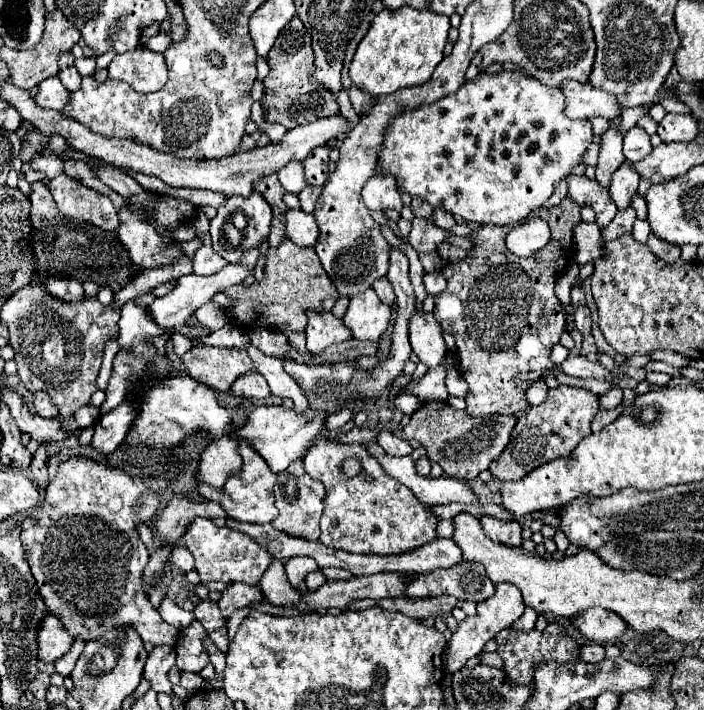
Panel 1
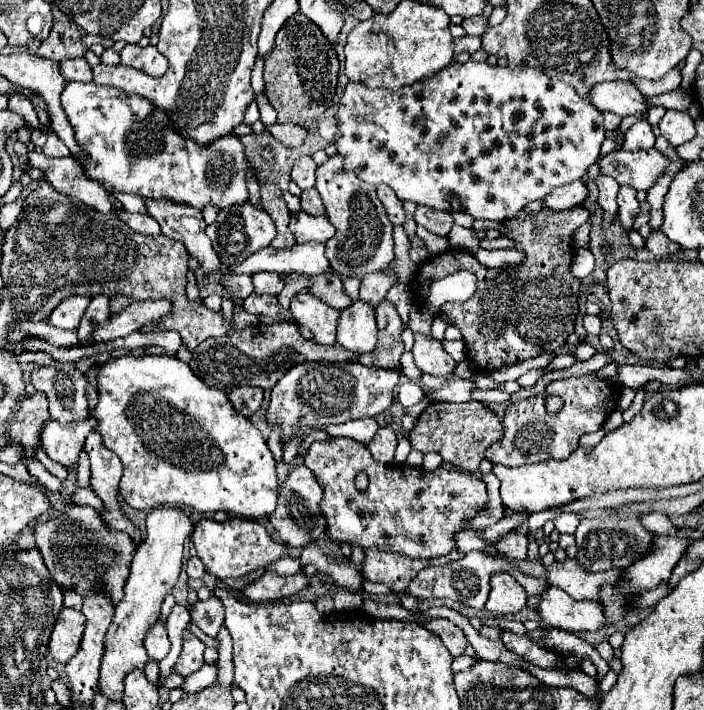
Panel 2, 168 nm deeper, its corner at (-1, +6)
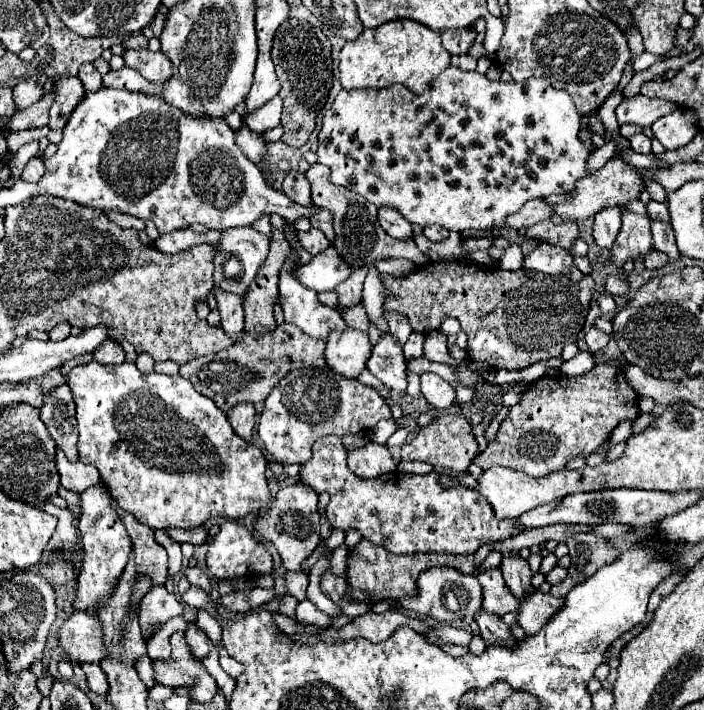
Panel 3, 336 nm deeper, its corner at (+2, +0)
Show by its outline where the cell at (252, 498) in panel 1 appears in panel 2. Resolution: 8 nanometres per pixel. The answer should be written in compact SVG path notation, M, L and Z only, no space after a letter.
M159 354L159 356L143 356L143 358L133 358L133 356L121 356L121 358L111 358L109 362L101 364L99 374L97 374L97 392L99 392L99 402L97 406L89 412L91 418L97 420L95 430L101 434L101 442L105 448L109 448L111 452L115 452L121 462L123 462L123 476L121 476L121 496L123 500L137 510L155 510L155 508L183 508L187 512L229 512L233 516L243 516L243 518L263 518L269 516L275 510L277 504L277 474L275 474L275 460L273 454L269 452L261 432L239 412L235 412L235 408L231 406L231 402L227 400L227 394L217 390L217 388L207 388L191 370L187 364L183 364L181 360L167 356L167 354Z

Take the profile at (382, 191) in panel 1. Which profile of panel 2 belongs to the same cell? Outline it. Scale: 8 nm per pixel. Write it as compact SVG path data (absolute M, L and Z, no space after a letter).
M385 184L377 186L377 196L387 212L387 218L395 224L395 226L403 226L405 224L405 212L403 212L403 204L401 200L395 196L395 192L391 192L391 188L387 188Z

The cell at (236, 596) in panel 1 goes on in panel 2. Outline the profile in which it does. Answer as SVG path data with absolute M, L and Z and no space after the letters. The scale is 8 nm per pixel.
M209 598L205 602L195 602L189 610L191 622L197 624L197 628L201 628L207 636L215 638L219 628L223 626L223 604L219 604L219 600Z

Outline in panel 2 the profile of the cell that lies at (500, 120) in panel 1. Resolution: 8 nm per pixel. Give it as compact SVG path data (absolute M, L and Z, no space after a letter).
M469 60L467 64L451 62L447 70L437 72L435 76L421 80L417 84L403 86L399 90L369 88L359 82L349 82L339 98L339 106L335 110L335 120L337 120L337 136L333 142L337 146L337 154L341 154L345 160L345 172L353 172L363 182L369 182L373 186L377 186L381 182L387 184L397 194L397 198L403 202L409 200L417 206L421 204L421 206L429 206L429 208L451 212L451 214L467 212L475 220L495 220L495 222L503 222L503 220L517 216L525 204L529 204L533 200L541 200L543 196L547 196L547 192L551 192L557 186L581 180L585 176L585 172L589 170L589 166L595 164L595 160L599 158L599 150L605 140L601 112L593 104L587 104L583 98L579 98L575 88L571 88L569 84L565 84L561 80L553 80L535 68L527 68L527 66L501 68L501 66L489 66L487 62L475 62L475 60Z

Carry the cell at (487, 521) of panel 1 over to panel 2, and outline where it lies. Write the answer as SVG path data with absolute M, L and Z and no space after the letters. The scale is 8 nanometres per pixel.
M511 532L511 536L503 536L499 544L495 546L499 554L511 558L511 560L525 560L527 556L527 536L519 532Z

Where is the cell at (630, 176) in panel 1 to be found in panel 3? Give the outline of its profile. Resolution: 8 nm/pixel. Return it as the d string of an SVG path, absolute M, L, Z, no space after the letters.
M622 210L622 228L612 246L612 262L622 266L628 258L644 256L652 250L650 236L650 220L642 214L632 214L630 210Z

